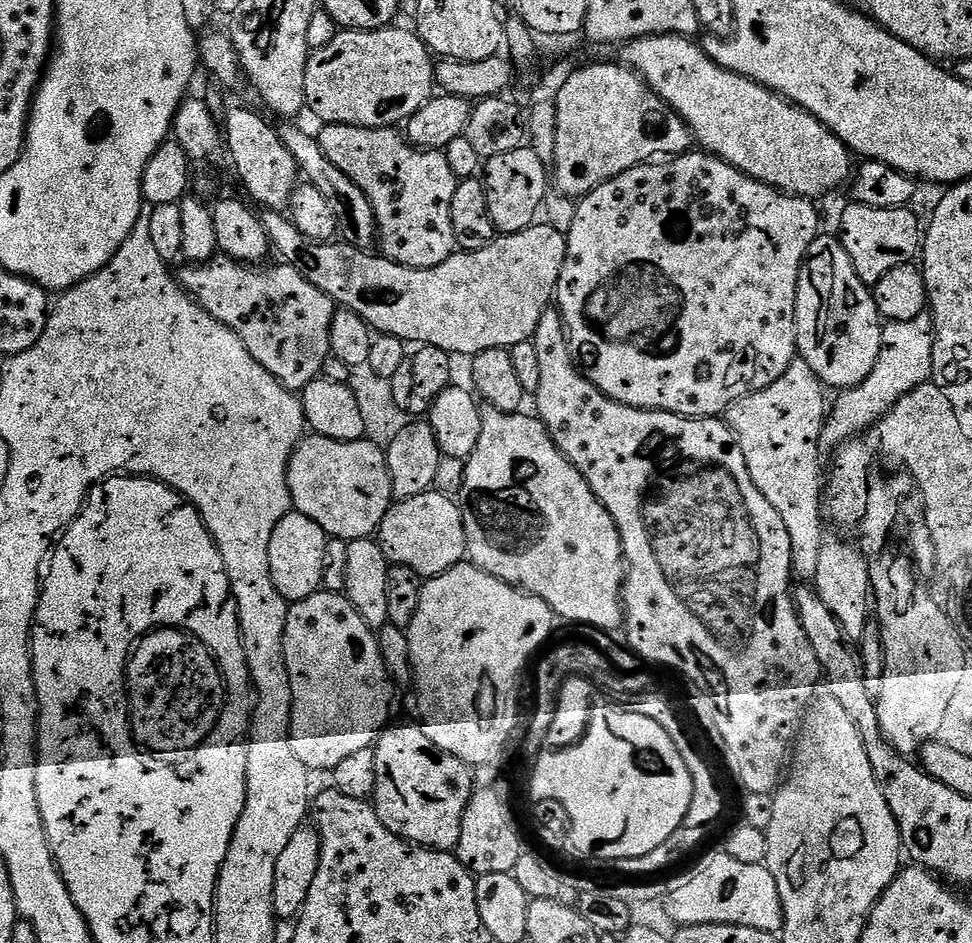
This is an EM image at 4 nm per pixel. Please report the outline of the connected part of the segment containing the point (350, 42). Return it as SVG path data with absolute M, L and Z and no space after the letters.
M396 27L375 28L373 32L340 30L334 42L309 55L304 102L321 125L396 128L432 99L436 88L433 53L415 31Z

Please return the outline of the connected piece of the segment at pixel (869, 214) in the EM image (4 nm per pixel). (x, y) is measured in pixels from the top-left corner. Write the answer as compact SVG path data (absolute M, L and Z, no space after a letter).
M855 202L849 205L840 216L838 239L846 254L850 254L850 262L854 262L862 283L875 286L894 266L911 264L917 259L922 248L922 220L920 224L911 207L882 210Z

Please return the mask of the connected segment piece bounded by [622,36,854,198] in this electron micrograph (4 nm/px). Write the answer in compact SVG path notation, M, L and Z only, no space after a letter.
M643 36L623 45L622 52L623 63L640 73L640 77L684 119L692 131L693 141L703 151L790 196L817 198L849 183L854 172L853 153L829 128L822 126L806 109L790 103L777 92L718 66L695 39L687 36Z

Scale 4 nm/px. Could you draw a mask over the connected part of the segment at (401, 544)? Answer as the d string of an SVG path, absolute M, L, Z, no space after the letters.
M429 490L409 500L393 503L380 524L378 543L389 565L410 566L421 578L441 576L465 559L468 551L460 505L453 497Z

